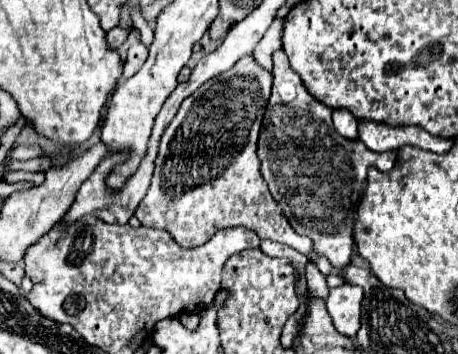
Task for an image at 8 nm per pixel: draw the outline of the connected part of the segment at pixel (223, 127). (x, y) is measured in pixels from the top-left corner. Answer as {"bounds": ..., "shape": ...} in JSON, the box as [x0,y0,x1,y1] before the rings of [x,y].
{"bounds":[136,57,332,275],"shape":[[[244,57],[230,71],[222,73],[220,77],[208,79],[190,97],[186,97],[174,121],[166,127],[166,133],[162,135],[152,185],[146,197],[142,199],[142,203],[138,205],[136,217],[146,227],[160,227],[170,231],[172,237],[182,247],[202,245],[218,229],[242,225],[258,233],[260,239],[270,239],[294,247],[296,251],[304,253],[324,275],[328,275],[332,271],[332,265],[322,255],[312,259],[312,249],[314,249],[312,239],[298,235],[290,227],[290,223],[278,209],[278,203],[270,197],[268,185],[260,173],[260,161],[256,157],[256,141],[258,141],[264,109],[270,97],[270,89],[272,89],[272,71],[258,65],[254,57]]]}

